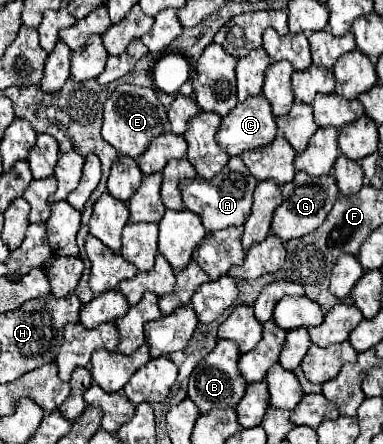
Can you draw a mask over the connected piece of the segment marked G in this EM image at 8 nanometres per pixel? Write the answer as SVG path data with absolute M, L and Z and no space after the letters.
M297 172L293 182L283 186L283 204L275 210L271 232L281 240L293 240L315 232L331 212L337 196L339 196L337 180L331 174L309 176L305 172Z

